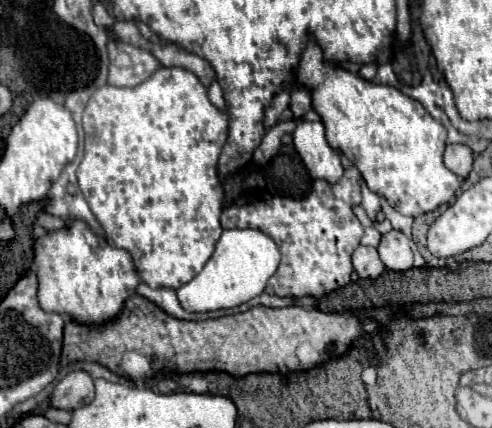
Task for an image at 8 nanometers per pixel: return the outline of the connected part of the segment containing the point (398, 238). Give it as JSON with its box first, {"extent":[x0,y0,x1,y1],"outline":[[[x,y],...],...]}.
{"extent":[378,230,412,270],"outline":[[[390,230],[382,236],[378,246],[380,260],[388,270],[408,270],[412,268],[412,248],[410,238],[400,230]]]}

